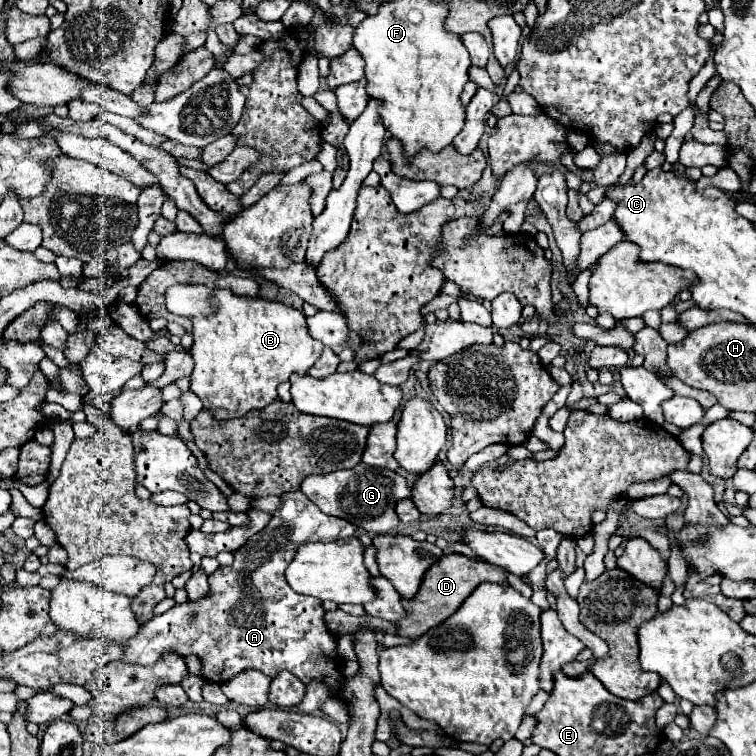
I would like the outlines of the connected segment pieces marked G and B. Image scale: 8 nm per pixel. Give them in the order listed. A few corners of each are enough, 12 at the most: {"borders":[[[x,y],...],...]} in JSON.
{"borders":[[[358,463],[310,475],[300,491],[322,513],[370,535],[400,523],[410,497],[396,471]],[[172,285],[190,391],[218,419],[278,397],[324,347],[302,311]]]}

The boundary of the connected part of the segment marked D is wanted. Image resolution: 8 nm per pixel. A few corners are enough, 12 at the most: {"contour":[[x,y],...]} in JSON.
{"contour":[[456,553],[426,571],[418,597],[402,599],[396,633],[424,635],[482,581],[508,585],[504,569]]}

